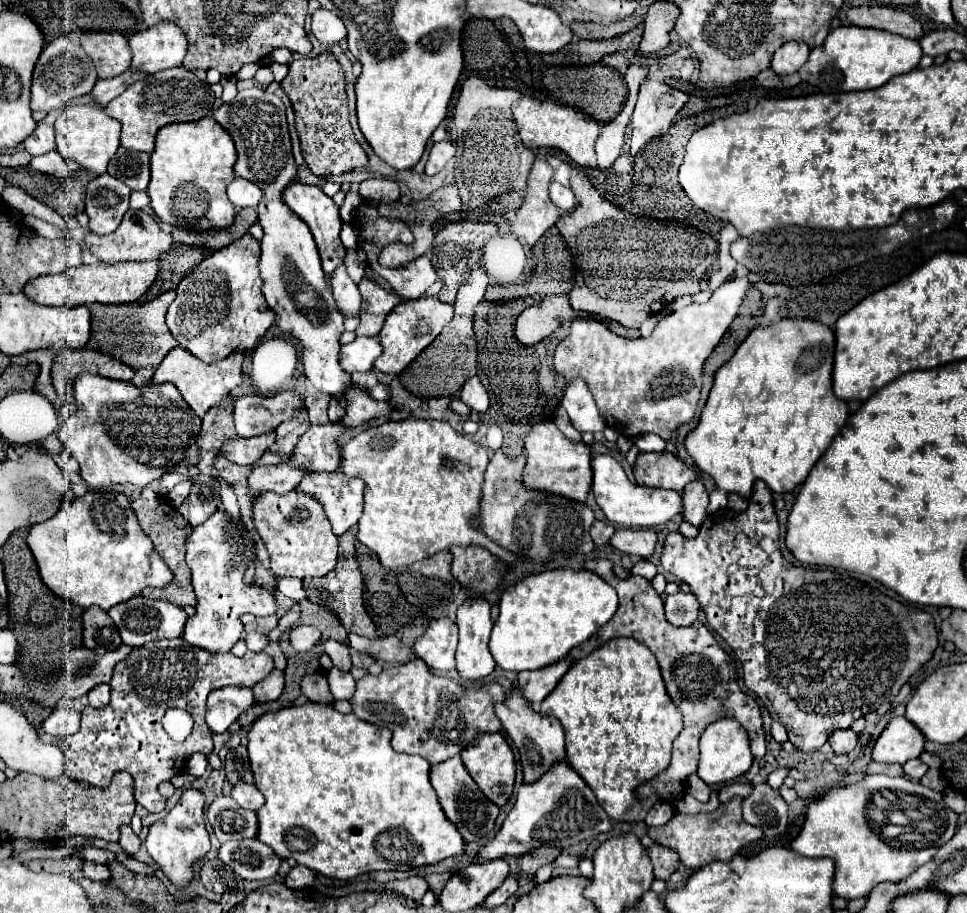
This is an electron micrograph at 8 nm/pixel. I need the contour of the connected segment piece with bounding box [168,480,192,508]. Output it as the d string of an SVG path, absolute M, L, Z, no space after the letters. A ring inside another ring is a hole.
M186 480L186 482L180 482L170 494L168 494L168 500L170 500L170 504L174 506L174 508L178 508L182 502L184 502L184 498L188 496L188 492L190 492L190 480Z

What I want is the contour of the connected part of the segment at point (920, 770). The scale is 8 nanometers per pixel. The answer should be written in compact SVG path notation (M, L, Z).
M914 758L904 764L904 772L910 780L920 780L928 772L928 766L924 762L920 762L920 758Z

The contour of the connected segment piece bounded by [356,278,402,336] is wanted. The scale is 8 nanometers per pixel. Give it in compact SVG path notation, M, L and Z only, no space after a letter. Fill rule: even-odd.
M364 278L360 284L362 294L362 310L360 310L360 326L356 330L356 336L378 336L386 316L394 306L402 302L400 296L394 292L386 292L380 284Z

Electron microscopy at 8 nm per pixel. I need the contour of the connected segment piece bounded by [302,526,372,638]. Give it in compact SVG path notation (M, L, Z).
M350 528L348 532L344 532L340 536L340 550L338 550L338 564L332 572L328 572L322 578L304 578L304 590L306 590L306 598L314 604L318 604L320 608L328 608L334 616L338 616L340 624L346 628L346 632L354 632L366 638L372 638L372 620L364 608L364 600L362 600L362 574L354 556L354 544L356 544L356 532L358 528Z

